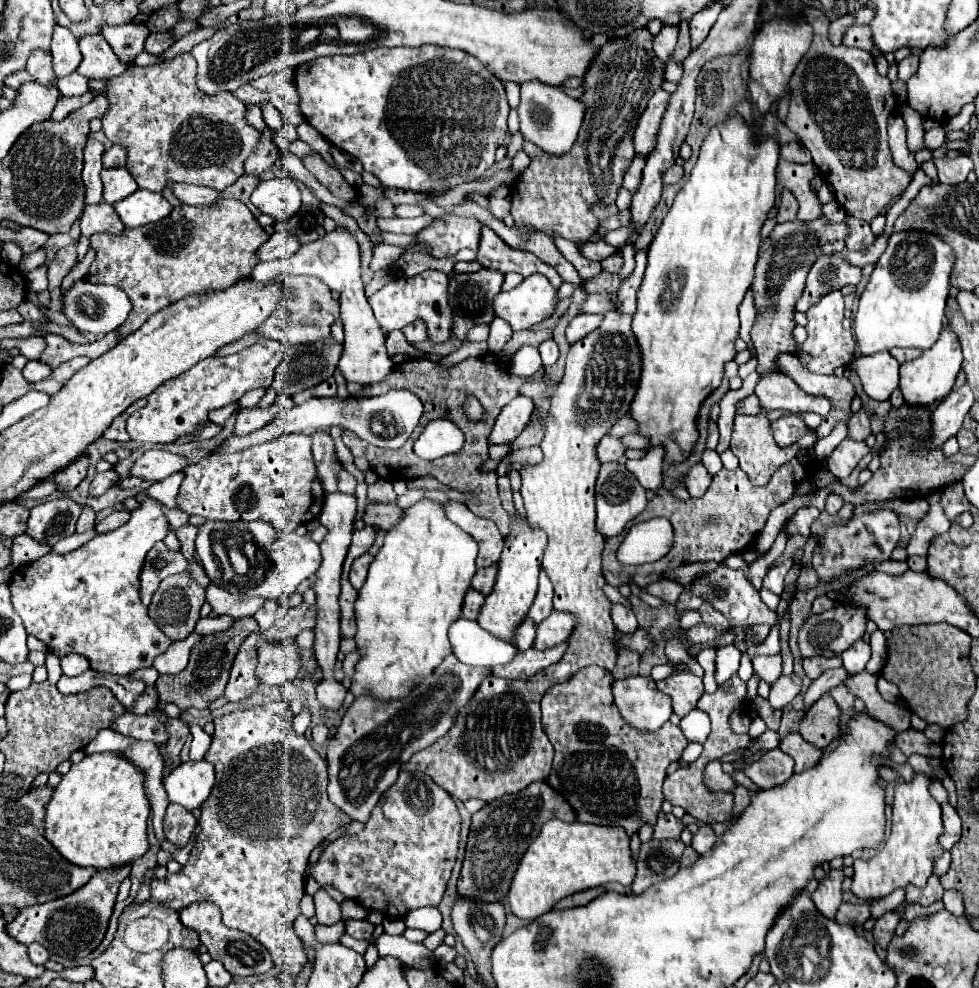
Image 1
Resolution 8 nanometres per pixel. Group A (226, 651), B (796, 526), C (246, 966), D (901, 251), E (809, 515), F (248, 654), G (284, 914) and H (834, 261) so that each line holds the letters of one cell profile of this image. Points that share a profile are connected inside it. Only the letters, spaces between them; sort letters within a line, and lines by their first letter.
A
B E
C
D
F
G
H

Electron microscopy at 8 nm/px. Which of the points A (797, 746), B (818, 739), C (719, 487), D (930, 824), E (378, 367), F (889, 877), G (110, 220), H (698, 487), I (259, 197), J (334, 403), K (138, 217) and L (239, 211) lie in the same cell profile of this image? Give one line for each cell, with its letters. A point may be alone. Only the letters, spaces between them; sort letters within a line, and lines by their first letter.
A
B
C
D F
E
G
H
I
J
K
L

